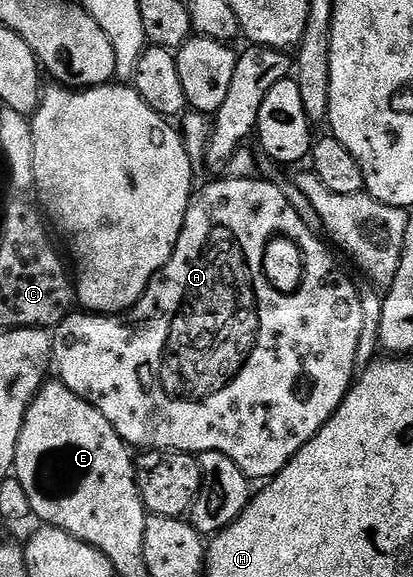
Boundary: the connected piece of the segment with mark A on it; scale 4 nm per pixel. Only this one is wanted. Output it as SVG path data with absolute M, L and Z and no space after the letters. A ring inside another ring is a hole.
M220 177L216 183L207 183L191 196L183 228L177 237L177 245L173 249L171 259L159 274L151 278L147 291L135 302L131 310L117 315L72 313L54 328L53 367L56 372L59 370L58 382L73 389L77 397L96 407L105 417L105 421L109 421L109 425L117 429L124 443L132 448L188 453L200 451L225 453L233 457L235 464L247 474L248 479L270 481L274 475L281 473L281 469L289 465L291 458L330 421L335 410L342 405L347 390L357 378L357 345L361 345L361 325L365 321L365 313L361 313L361 291L360 288L355 288L354 281L339 268L334 254L336 255L336 252L324 242L320 232L313 232L301 221L293 205L289 205L285 193L281 193L281 189L269 180L262 177L249 179ZM276 237L293 241L297 249L301 249L303 280L292 295L273 289L273 285L263 272L265 249Z

